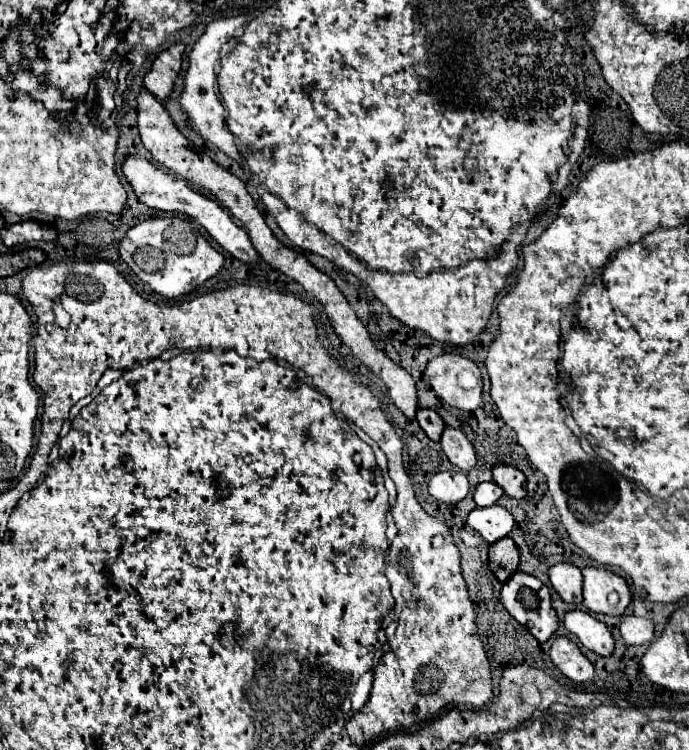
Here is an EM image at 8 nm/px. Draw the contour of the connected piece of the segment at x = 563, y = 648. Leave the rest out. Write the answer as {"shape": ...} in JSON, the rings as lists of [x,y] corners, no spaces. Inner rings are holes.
{"shape":[[[557,637],[551,645],[549,655],[551,655],[551,661],[555,663],[555,667],[565,677],[569,677],[571,681],[583,683],[583,681],[591,681],[593,675],[595,675],[595,669],[591,665],[591,661],[567,637]]]}

